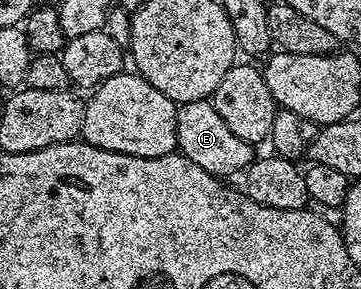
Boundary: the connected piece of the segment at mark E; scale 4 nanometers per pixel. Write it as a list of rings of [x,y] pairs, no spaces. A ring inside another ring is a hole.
[[[209,100],[202,102],[180,102],[175,107],[177,116],[177,150],[185,155],[197,168],[205,168],[214,178],[231,180],[234,176],[242,175],[243,171],[255,161],[256,147],[250,142],[241,140],[241,136],[229,132],[225,120],[217,116],[217,108]]]

